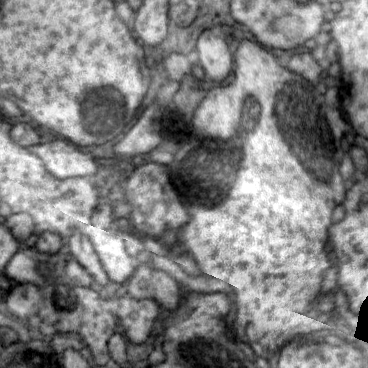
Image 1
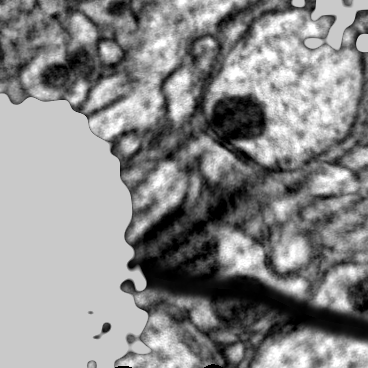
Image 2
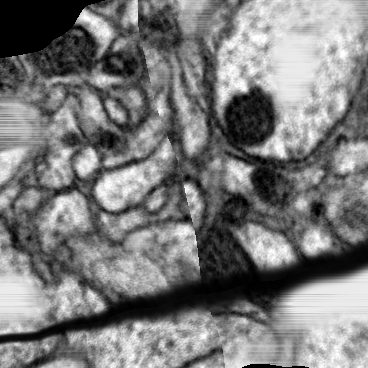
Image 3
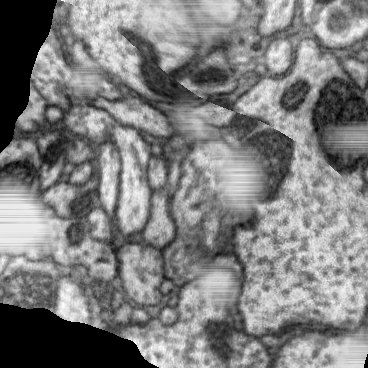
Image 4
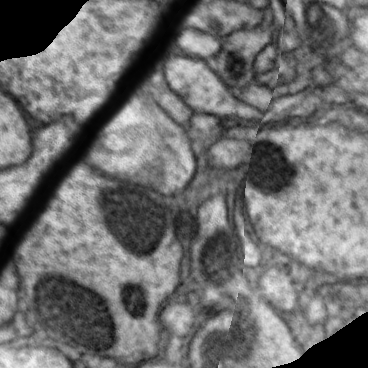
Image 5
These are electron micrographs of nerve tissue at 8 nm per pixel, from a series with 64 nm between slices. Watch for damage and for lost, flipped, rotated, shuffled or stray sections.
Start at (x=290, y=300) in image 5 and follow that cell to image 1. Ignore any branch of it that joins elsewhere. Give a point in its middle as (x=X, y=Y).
(x=151, y=21)

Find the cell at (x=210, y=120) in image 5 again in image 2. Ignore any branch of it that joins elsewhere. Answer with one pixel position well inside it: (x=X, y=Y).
(x=129, y=144)

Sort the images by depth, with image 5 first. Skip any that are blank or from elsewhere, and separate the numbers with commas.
5, 3, 4, 2, 1

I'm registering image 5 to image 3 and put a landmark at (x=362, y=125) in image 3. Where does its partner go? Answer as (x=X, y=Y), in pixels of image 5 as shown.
(x=304, y=284)

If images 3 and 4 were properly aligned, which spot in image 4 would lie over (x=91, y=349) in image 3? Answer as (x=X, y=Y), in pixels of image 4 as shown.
(x=301, y=318)

